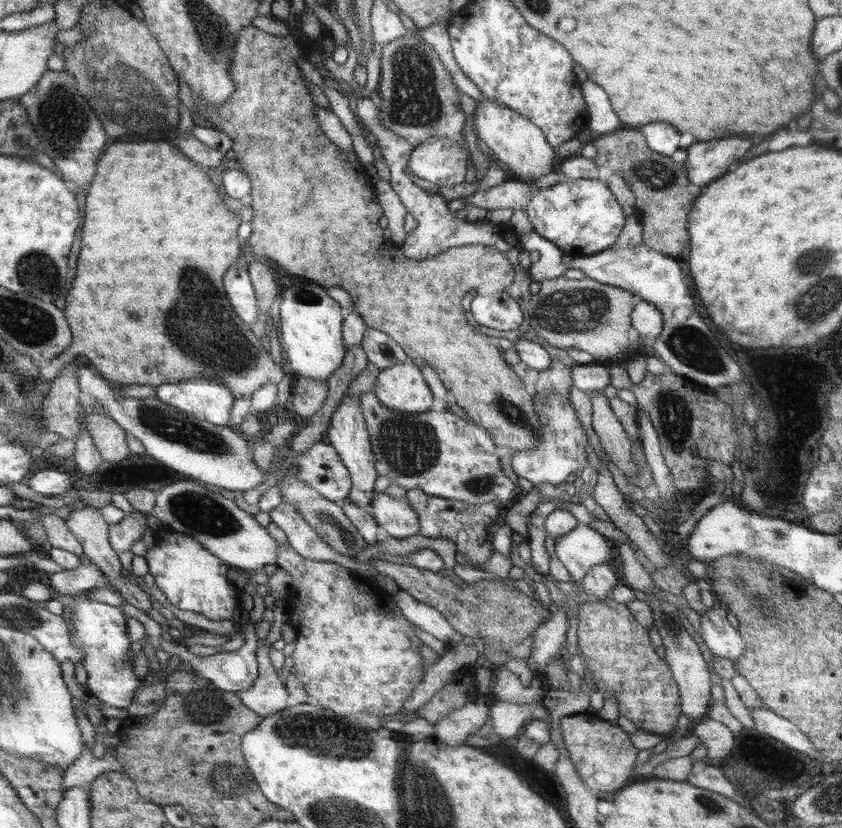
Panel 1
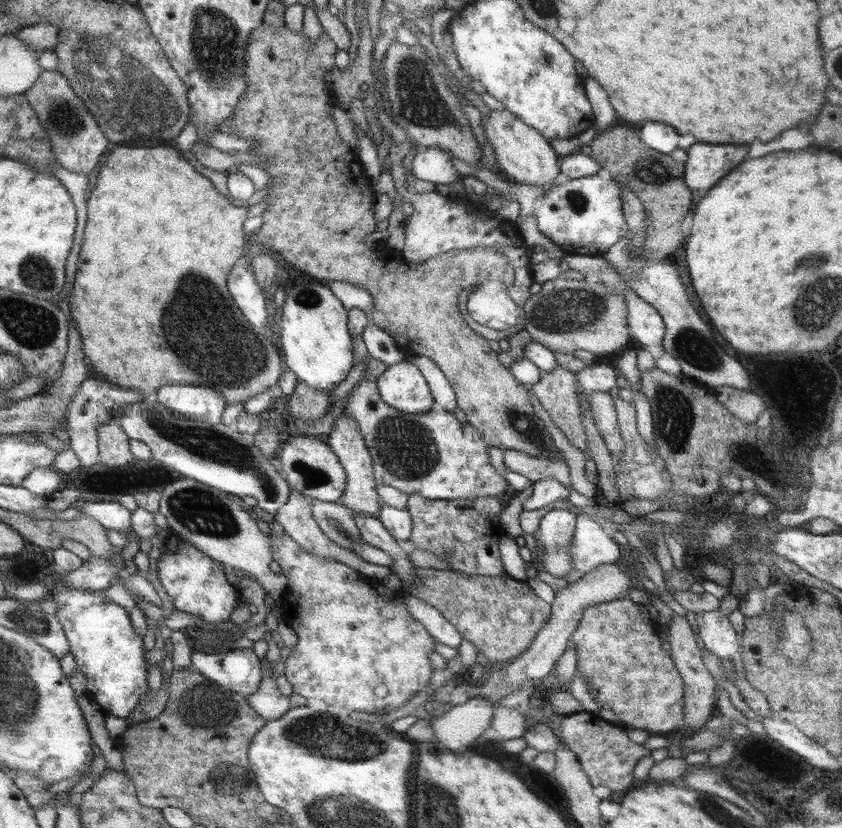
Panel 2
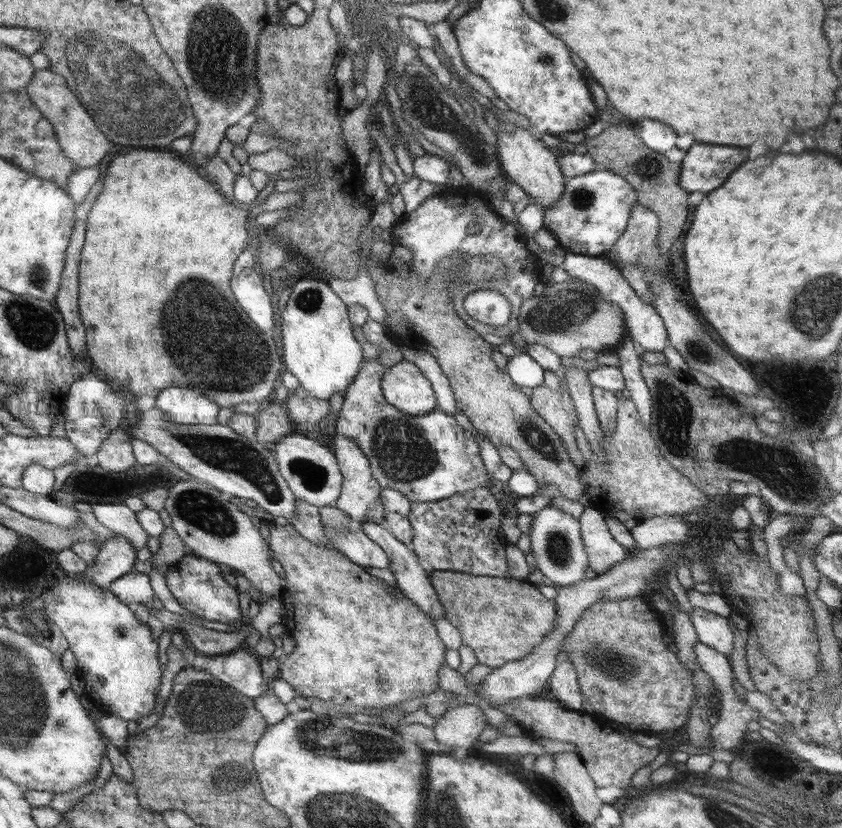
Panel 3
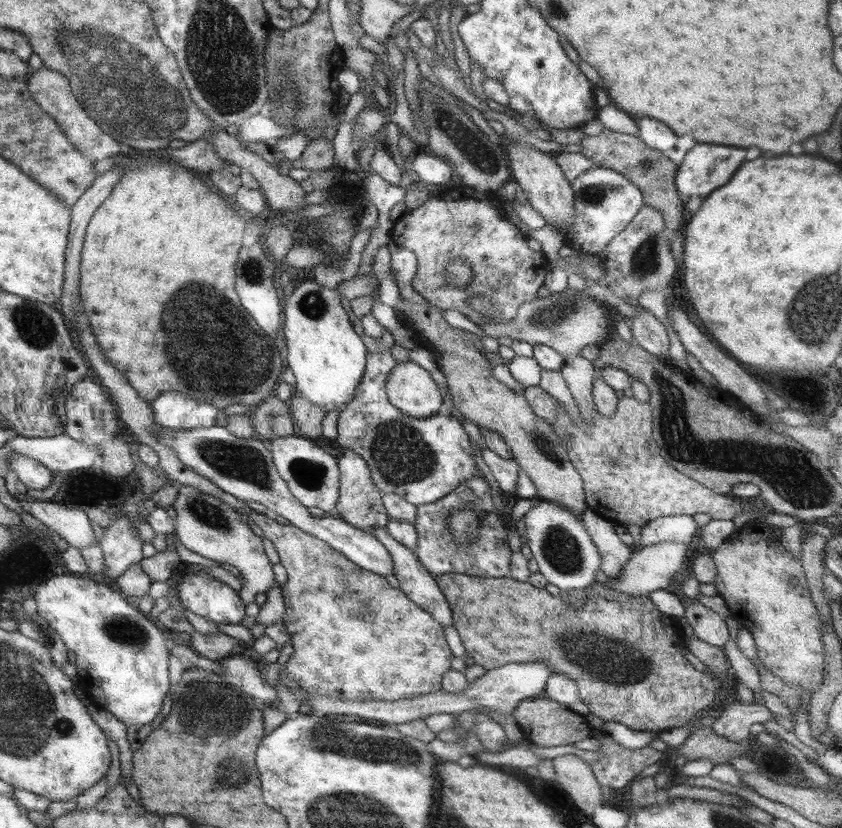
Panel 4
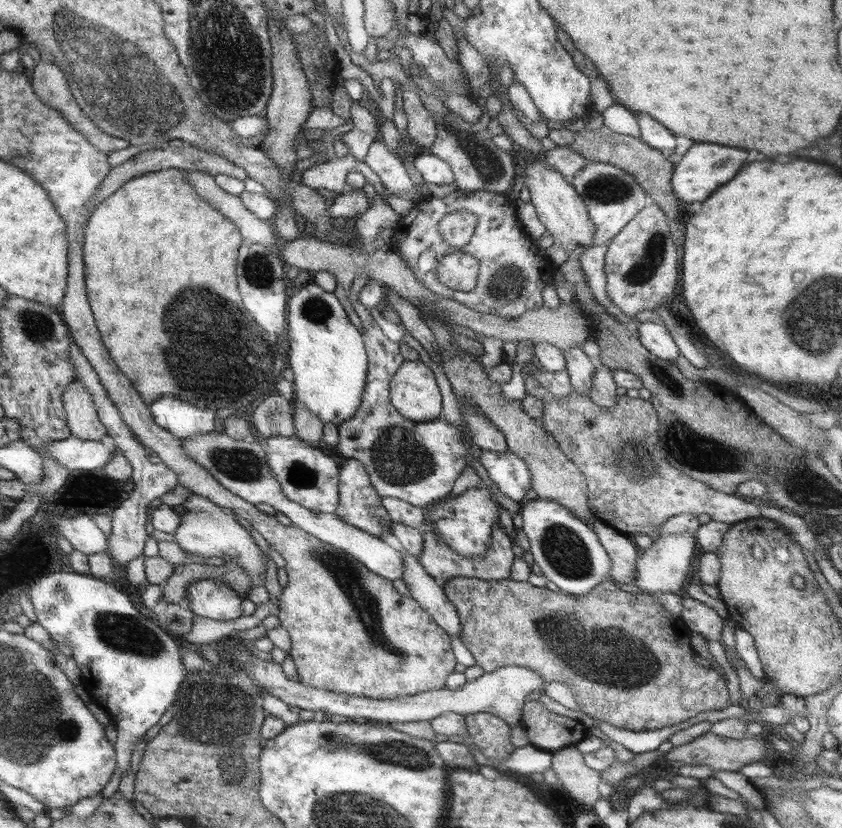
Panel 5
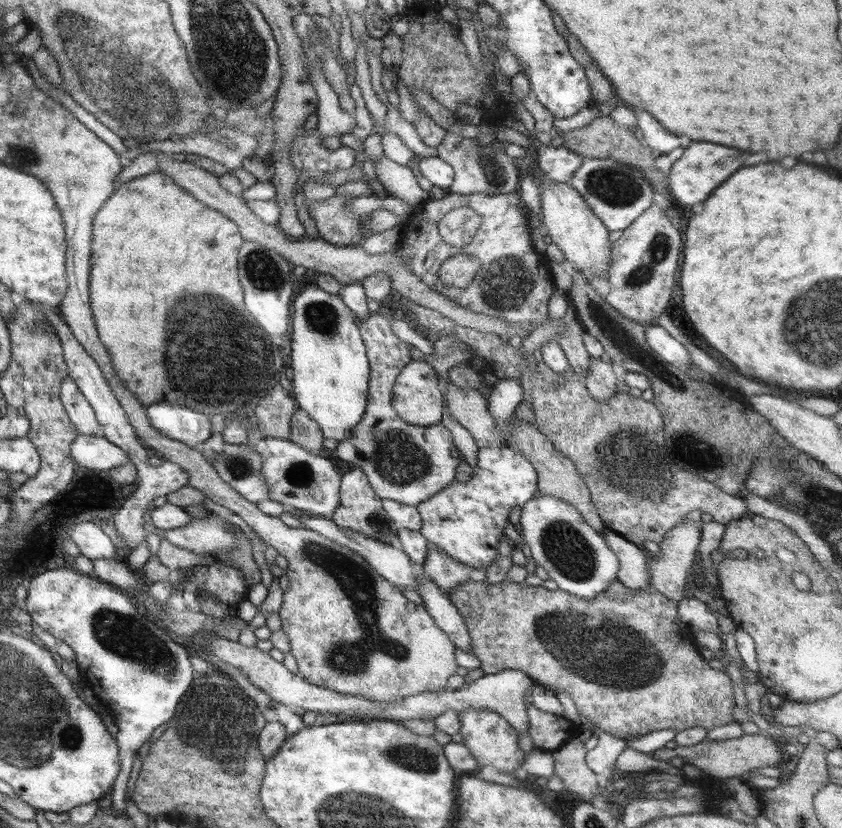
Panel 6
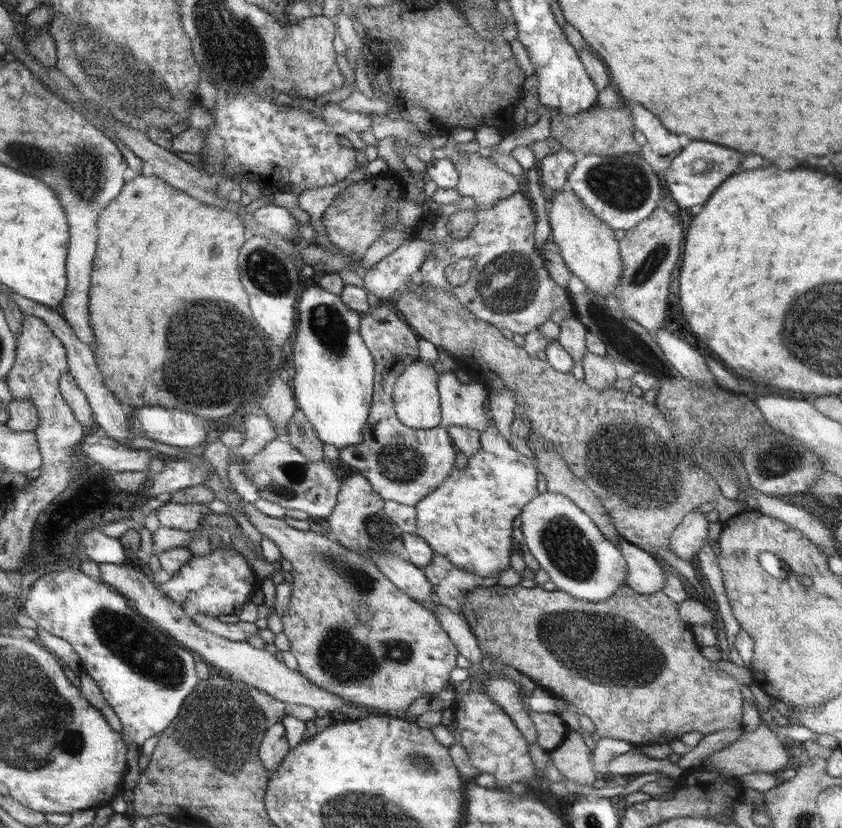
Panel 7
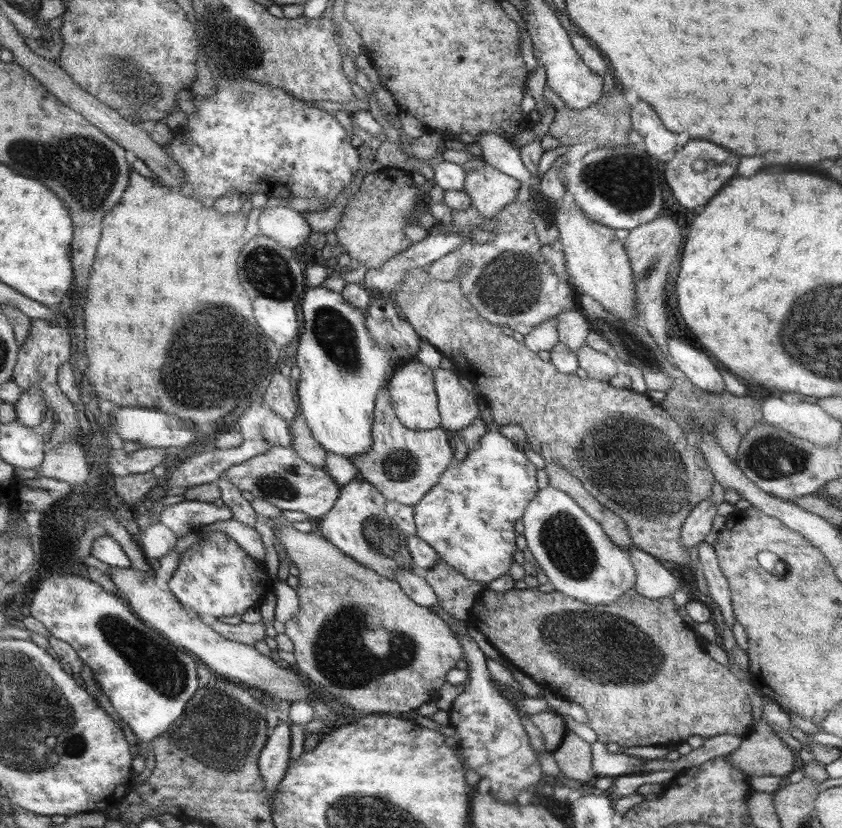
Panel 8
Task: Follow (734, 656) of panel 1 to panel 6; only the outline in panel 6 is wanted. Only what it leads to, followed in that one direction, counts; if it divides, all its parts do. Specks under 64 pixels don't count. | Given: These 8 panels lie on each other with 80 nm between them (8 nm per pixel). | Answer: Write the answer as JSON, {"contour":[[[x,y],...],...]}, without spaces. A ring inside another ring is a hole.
{"contour":[[[696,598],[680,600],[677,603],[677,613],[693,632],[704,631],[720,634],[718,616],[704,602]]]}

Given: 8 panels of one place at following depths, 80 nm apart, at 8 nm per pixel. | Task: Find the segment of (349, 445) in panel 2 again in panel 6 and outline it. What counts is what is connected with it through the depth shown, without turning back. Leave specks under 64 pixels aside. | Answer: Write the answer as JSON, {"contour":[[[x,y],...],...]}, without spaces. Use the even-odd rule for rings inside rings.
{"contour":[[[353,465],[342,476],[339,507],[331,519],[339,527],[349,528],[386,544],[390,544],[392,539],[397,536],[396,524],[390,520],[388,513],[384,510],[381,498],[374,492],[365,472],[358,465]]]}

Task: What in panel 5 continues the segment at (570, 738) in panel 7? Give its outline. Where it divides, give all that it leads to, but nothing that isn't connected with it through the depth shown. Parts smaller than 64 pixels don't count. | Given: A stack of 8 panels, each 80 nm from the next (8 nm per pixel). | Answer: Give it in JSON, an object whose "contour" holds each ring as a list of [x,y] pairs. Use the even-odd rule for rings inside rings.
{"contour":[[[575,745],[554,752],[551,769],[561,780],[562,790],[568,790],[576,802],[588,804],[592,809],[593,804],[602,798],[598,789],[601,772],[584,763],[582,753]]]}

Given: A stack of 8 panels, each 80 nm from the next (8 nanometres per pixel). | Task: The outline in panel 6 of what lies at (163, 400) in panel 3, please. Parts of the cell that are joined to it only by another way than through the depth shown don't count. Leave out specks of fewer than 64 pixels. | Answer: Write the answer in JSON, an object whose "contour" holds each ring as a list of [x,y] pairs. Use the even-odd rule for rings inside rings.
{"contour":[[[160,401],[146,406],[152,426],[171,439],[200,448],[200,442],[212,436],[212,426],[206,413],[173,403]]]}

